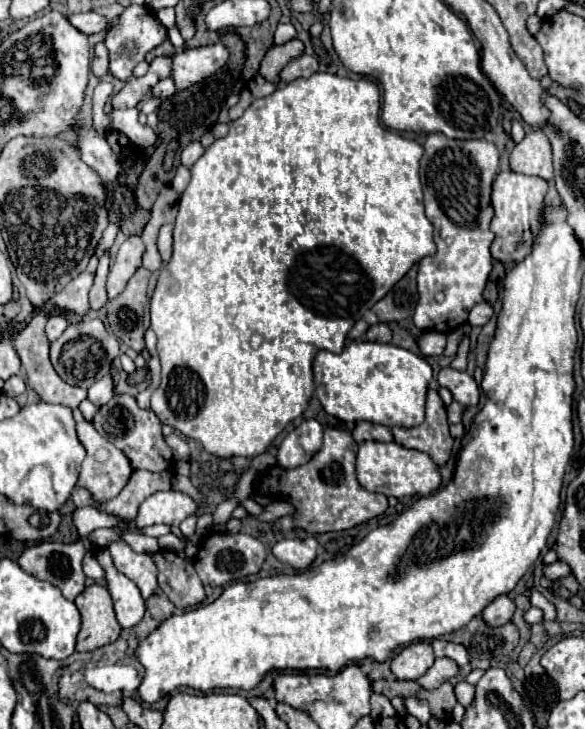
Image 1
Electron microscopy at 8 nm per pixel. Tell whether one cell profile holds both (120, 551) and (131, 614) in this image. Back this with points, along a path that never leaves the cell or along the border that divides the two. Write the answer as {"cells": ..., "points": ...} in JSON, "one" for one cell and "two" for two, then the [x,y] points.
{"cells":"two","points":[[107,547],[114,561],[114,566],[138,586],[142,593],[142,598],[145,599]]}

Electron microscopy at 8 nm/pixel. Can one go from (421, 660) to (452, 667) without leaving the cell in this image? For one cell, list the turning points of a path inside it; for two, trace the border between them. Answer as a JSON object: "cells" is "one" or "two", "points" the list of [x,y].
{"cells":"two","points":[[416,681],[420,676],[427,673],[430,666],[434,664],[435,657]]}

